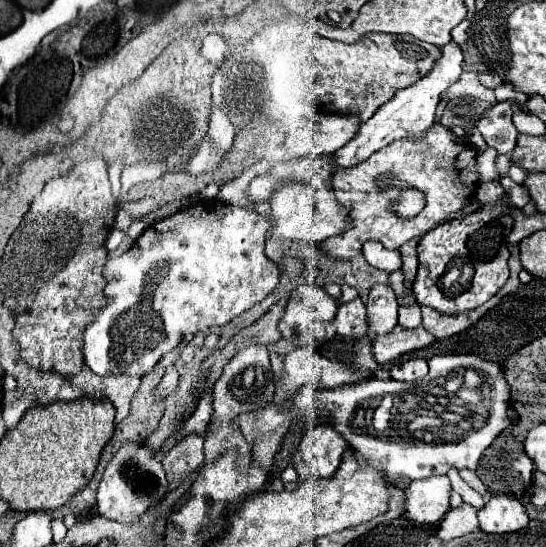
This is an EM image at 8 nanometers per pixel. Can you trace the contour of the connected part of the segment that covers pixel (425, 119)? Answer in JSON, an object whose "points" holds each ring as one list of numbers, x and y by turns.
{"points":[[447,43,445,47,441,47,443,57,435,63,435,67,431,69,429,75,425,75,421,81,417,81,415,85,401,89,395,93,395,97,391,101,387,101,369,121,365,121,361,125,359,135,355,137,355,141,349,141,345,145,345,149,339,149,333,155,333,169,347,169,353,167,365,159,369,159,369,155,373,155,373,151,383,149,385,145,397,141,397,139,423,139,425,133,433,127,433,119,435,119,435,107,439,103,439,95,459,79,459,75,463,73,463,53,459,49,459,45,455,43]]}

